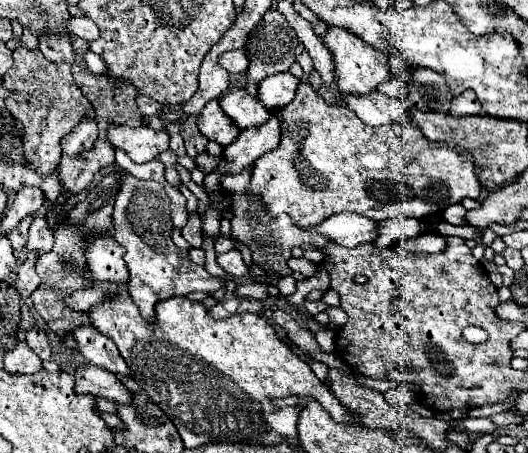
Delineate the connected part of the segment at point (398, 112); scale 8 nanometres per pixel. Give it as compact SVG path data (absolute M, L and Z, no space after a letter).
M372 92L366 98L346 96L346 102L350 110L354 110L356 116L368 126L382 126L382 124L394 124L400 120L412 120L412 112L406 108L404 102L400 102L398 98L388 98L380 92Z

